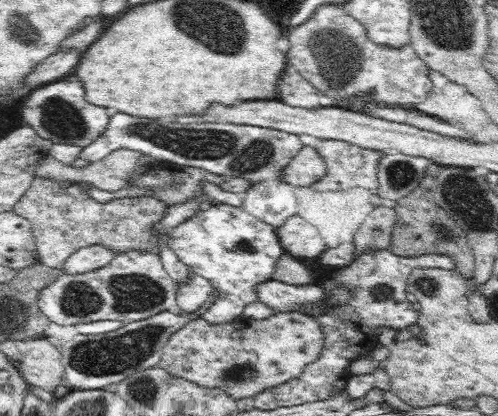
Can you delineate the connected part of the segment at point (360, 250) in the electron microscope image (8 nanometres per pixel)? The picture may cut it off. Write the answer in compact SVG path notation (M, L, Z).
M385 206L375 207L365 223L357 229L354 239L355 257L381 249L390 250L396 221L396 212L393 209Z

